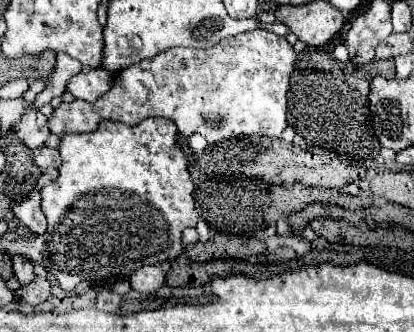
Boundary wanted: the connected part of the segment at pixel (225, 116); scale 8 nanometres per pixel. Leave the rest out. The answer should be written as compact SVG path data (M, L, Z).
M263 29L245 31L241 35L223 39L209 49L167 49L159 53L159 57L143 59L139 65L119 71L115 75L113 87L95 103L81 99L73 103L61 103L49 119L49 129L51 133L63 137L69 133L91 133L99 127L99 123L111 119L125 125L139 125L148 117L164 117L171 119L177 125L179 133L183 133L185 137L191 137L195 131L199 131L209 144L231 141L235 139L235 135L241 137L243 134L280 137L288 127L287 79L291 79L295 59L297 55L285 41L285 37Z

